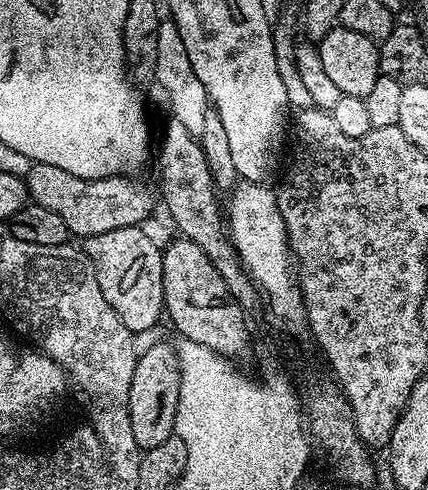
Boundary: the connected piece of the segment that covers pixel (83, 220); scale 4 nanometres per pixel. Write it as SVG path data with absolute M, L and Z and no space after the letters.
M34 162L24 176L32 202L57 213L67 223L70 235L84 240L99 232L115 232L115 228L141 226L153 214L155 194L141 182L132 182L132 177L80 178L55 168L55 164Z

